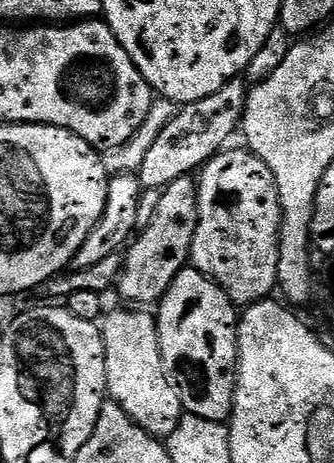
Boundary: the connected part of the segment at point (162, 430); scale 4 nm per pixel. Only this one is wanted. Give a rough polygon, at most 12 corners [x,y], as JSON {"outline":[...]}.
{"outline":[[156,315],[104,317],[105,390],[168,441],[183,409]]}

